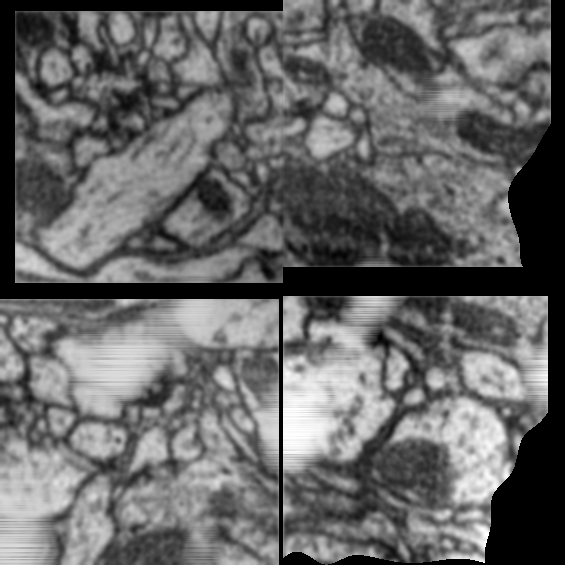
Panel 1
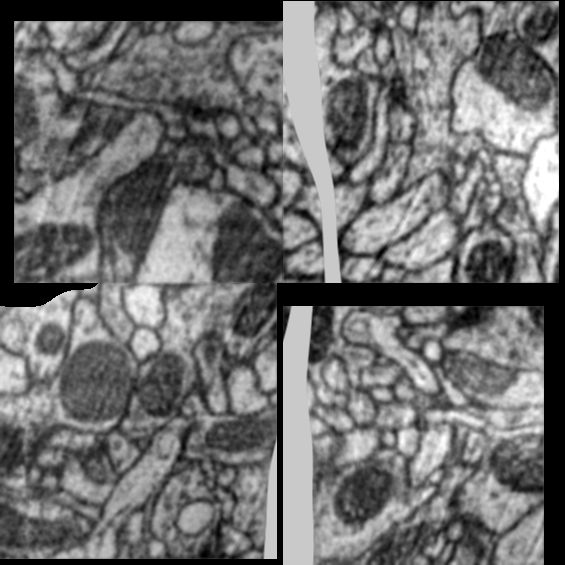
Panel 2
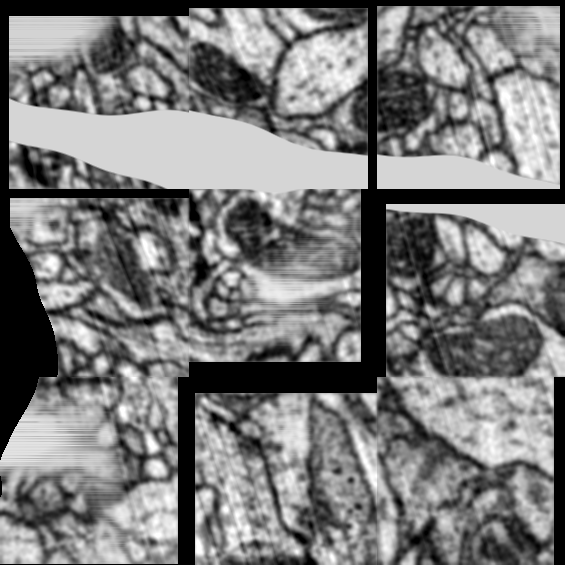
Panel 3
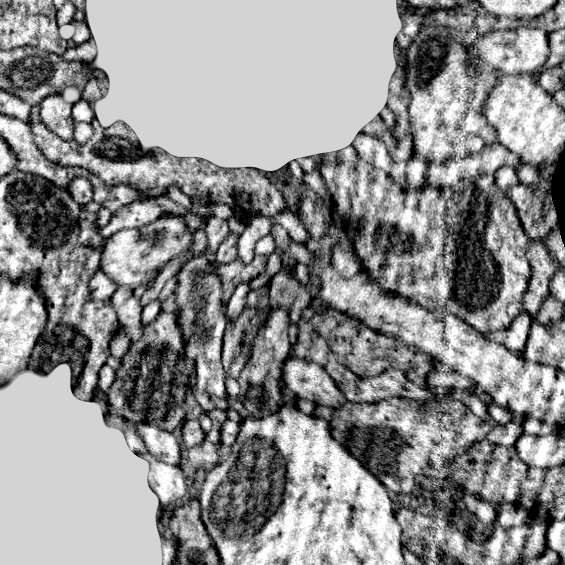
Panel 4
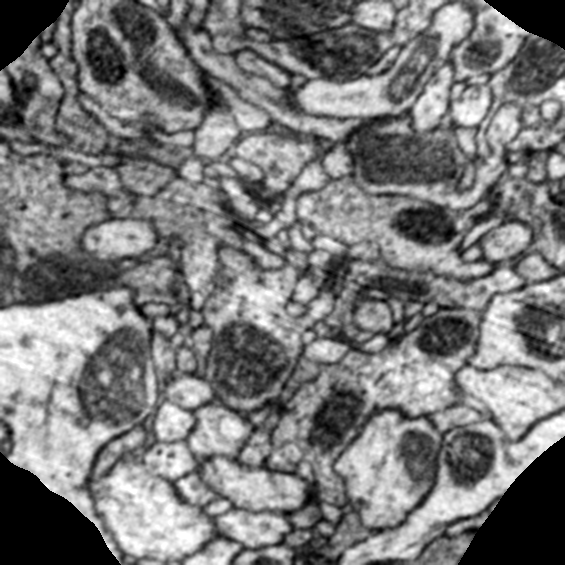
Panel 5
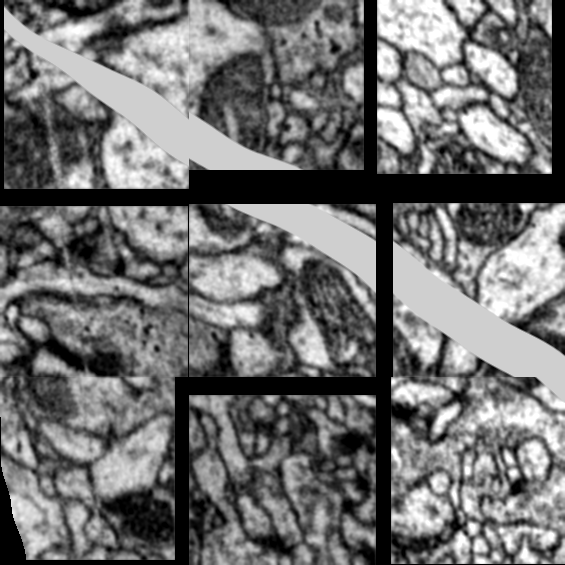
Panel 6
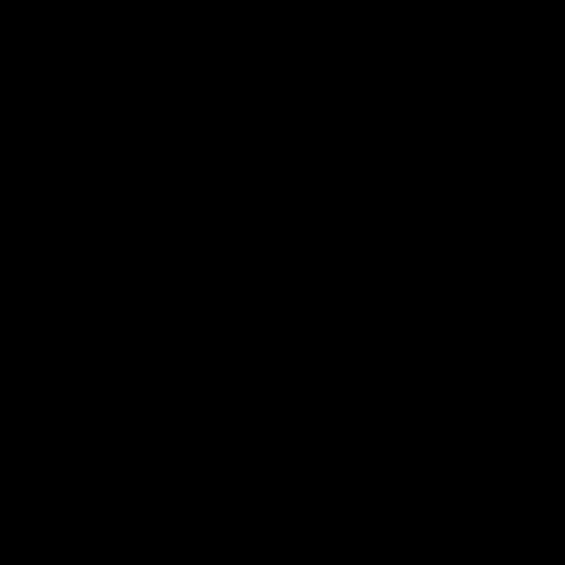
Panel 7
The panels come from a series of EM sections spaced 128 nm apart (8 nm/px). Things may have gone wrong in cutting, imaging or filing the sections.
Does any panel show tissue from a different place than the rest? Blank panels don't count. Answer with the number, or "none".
none

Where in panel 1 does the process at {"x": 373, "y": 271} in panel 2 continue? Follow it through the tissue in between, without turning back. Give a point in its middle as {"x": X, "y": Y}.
{"x": 59, "y": 421}

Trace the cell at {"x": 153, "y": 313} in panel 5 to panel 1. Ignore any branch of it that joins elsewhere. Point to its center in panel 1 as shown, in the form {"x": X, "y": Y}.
{"x": 216, "y": 204}

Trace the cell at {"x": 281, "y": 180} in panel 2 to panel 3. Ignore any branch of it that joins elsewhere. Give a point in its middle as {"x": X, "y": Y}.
{"x": 438, "y": 286}

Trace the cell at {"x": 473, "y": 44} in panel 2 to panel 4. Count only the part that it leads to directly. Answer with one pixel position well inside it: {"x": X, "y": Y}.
{"x": 30, "y": 228}

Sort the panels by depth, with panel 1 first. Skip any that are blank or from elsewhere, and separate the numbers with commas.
1, 6, 3, 4, 5, 2

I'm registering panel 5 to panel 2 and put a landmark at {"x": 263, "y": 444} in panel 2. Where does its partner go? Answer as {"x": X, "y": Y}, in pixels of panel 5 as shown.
{"x": 385, "y": 172}

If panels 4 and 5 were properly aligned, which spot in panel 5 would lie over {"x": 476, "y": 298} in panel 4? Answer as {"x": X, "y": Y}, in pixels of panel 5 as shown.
{"x": 97, "y": 75}

